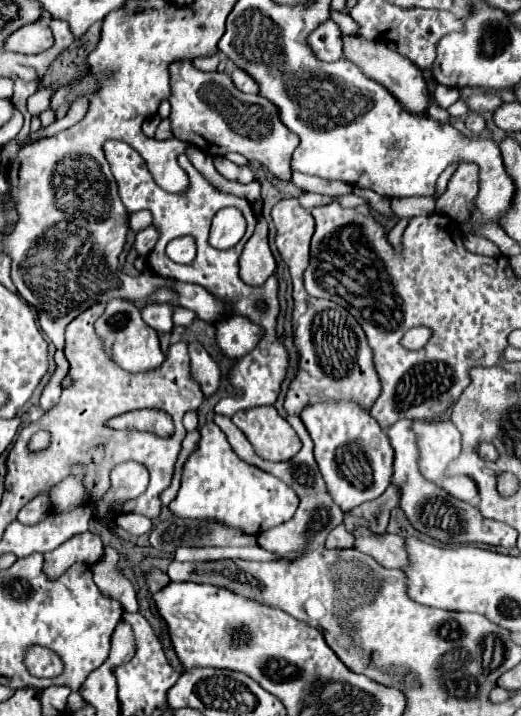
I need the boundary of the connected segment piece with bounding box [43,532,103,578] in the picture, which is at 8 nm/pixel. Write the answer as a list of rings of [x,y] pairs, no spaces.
[[[83,532],[67,542],[63,542],[59,548],[45,554],[45,566],[43,572],[47,578],[59,578],[71,564],[75,562],[87,562],[95,564],[97,558],[103,554],[103,542],[97,534]]]

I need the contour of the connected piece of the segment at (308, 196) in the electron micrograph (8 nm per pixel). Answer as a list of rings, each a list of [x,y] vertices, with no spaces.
[[[303,192],[297,200],[299,200],[299,204],[305,206],[307,210],[311,210],[313,206],[323,206],[323,204],[329,204],[329,202],[331,202],[331,198],[319,196],[319,194],[311,194],[311,192]]]

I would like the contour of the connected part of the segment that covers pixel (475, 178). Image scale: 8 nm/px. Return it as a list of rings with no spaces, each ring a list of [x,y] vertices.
[[[459,164],[455,174],[449,178],[447,190],[437,198],[435,212],[457,220],[459,224],[469,214],[473,198],[479,192],[479,172],[475,164]]]

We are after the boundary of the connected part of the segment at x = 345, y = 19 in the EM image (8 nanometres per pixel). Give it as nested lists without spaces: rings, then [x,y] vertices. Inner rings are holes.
[[[331,12],[333,20],[343,28],[343,34],[355,34],[359,32],[359,24],[349,16],[349,14],[339,14],[339,12]]]

